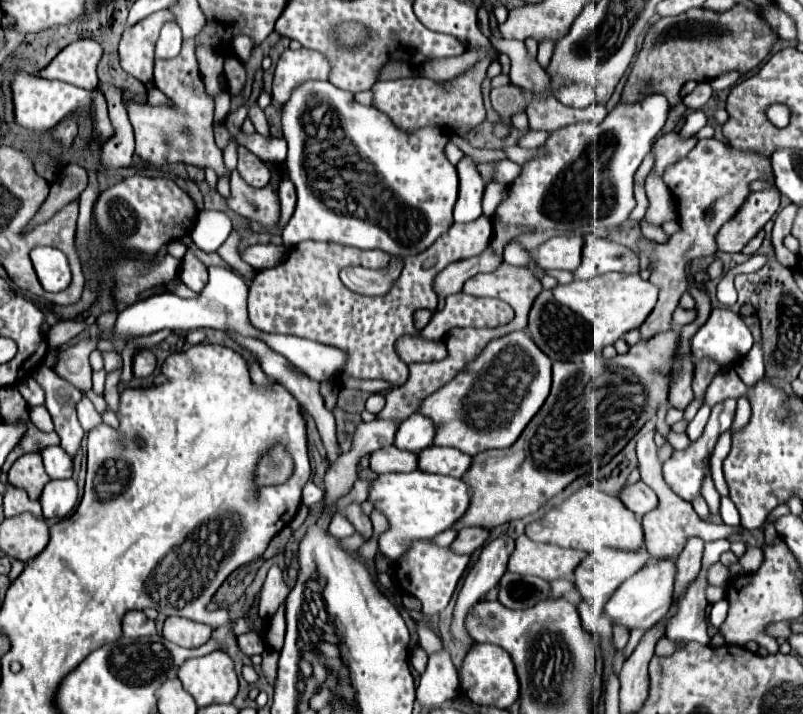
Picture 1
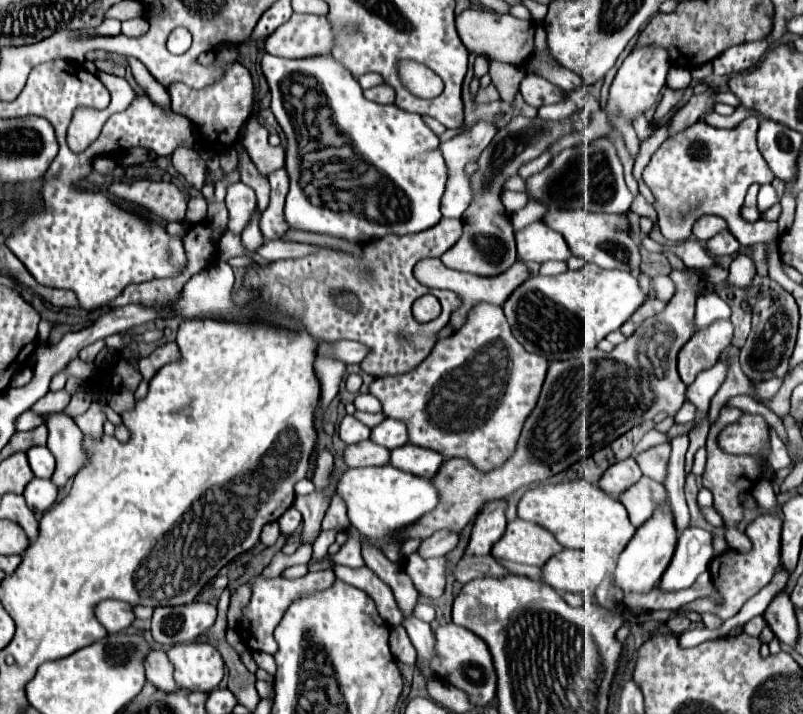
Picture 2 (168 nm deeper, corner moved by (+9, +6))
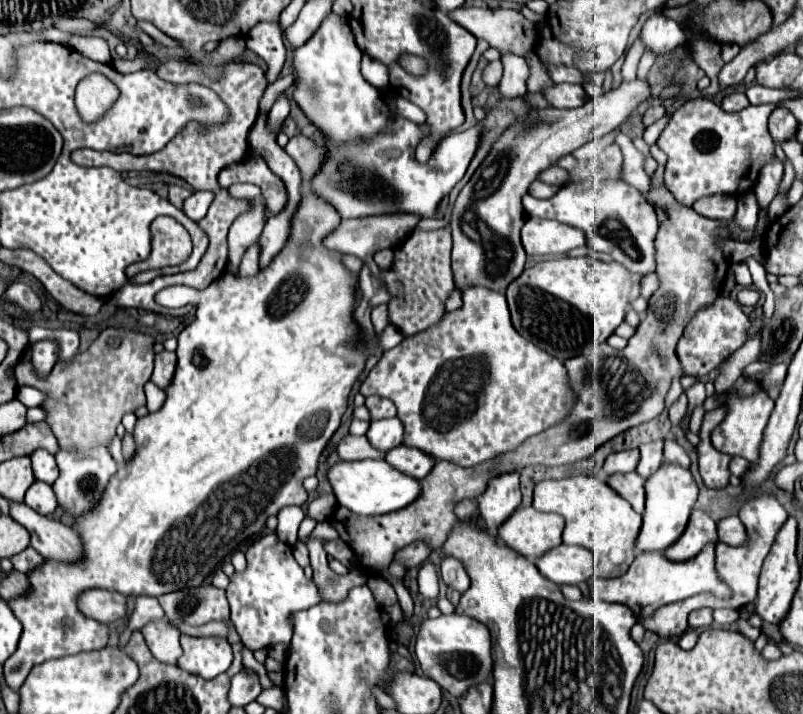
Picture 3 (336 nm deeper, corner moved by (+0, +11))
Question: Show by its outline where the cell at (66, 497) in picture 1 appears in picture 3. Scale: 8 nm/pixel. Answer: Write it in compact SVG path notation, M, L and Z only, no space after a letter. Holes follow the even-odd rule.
M35 480L35 484L25 494L25 504L29 504L33 510L49 516L57 508L57 496L53 492L53 486L47 482Z

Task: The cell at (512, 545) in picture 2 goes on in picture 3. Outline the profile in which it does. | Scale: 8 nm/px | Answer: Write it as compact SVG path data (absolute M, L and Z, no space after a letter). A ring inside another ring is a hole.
M519 508L499 528L499 538L517 554L537 560L551 548L561 544L563 520L557 514L537 512L535 508Z

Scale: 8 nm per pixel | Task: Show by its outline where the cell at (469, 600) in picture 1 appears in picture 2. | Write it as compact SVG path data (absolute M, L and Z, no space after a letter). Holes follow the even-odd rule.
M492 501L480 509L478 517L474 517L472 537L466 553L470 555L488 555L492 545L506 531L506 501Z

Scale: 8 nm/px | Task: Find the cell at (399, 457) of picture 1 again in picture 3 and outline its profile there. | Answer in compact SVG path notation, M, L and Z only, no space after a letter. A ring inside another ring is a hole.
M351 434L339 442L337 454L341 460L349 460L349 462L365 460L365 458L373 458L373 460L385 458L385 454L379 452L377 448L373 448L365 436L351 436Z

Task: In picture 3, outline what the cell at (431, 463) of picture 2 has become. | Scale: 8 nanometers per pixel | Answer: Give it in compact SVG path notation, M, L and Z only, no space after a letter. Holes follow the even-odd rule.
M405 444L389 450L385 460L389 464L393 464L393 468L401 468L401 472L405 472L409 476L417 476L417 480L425 478L431 472L431 468L435 466L433 456L429 456L417 448L405 446Z

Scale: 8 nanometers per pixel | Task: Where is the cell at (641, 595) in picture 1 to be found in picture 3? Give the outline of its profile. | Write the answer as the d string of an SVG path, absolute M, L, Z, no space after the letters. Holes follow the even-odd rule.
M663 464L661 470L657 470L653 476L647 478L645 492L647 492L647 502L645 502L645 512L643 512L643 526L641 526L641 532L635 542L635 554L637 556L643 552L663 554L685 532L699 490L697 490L697 484L689 470L683 470L683 468L677 468L671 464Z

